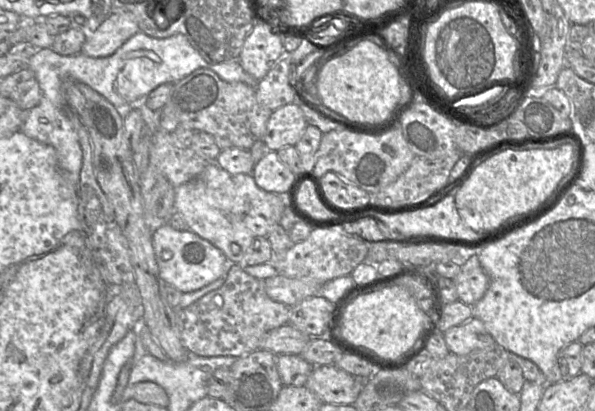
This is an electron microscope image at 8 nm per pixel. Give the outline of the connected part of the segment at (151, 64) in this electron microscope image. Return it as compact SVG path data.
M141 31L107 57L96 58L83 53L61 55L51 48L43 48L29 58L27 67L36 76L42 90L42 98L36 106L25 112L21 131L26 136L55 148L61 172L69 182L76 184L77 190L82 167L82 149L78 134L67 116L69 107L65 90L68 81L79 81L97 91L122 112L123 119L134 105L141 104L143 99L158 86L164 83L176 83L200 68L208 68L230 83L242 82L256 87L259 81L246 73L239 61L207 62L183 34L153 38Z

